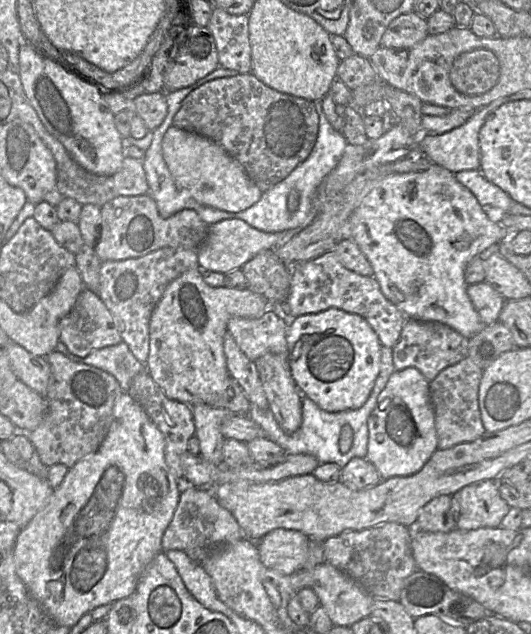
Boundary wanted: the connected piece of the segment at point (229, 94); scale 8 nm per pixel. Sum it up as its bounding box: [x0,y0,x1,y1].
[173,73,319,192]

